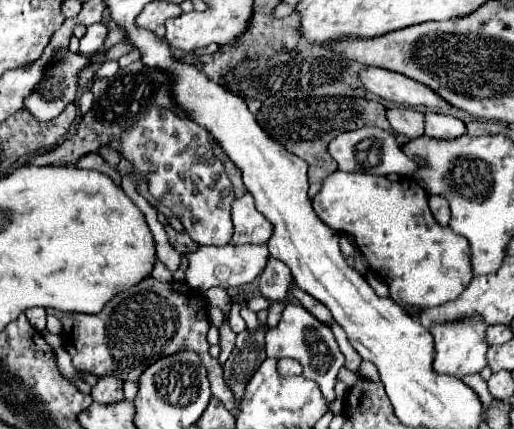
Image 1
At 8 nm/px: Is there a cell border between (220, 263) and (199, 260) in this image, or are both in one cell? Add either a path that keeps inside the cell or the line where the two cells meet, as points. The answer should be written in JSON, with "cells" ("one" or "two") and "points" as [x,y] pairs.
{"cells":"one","points":[[210,265]]}

